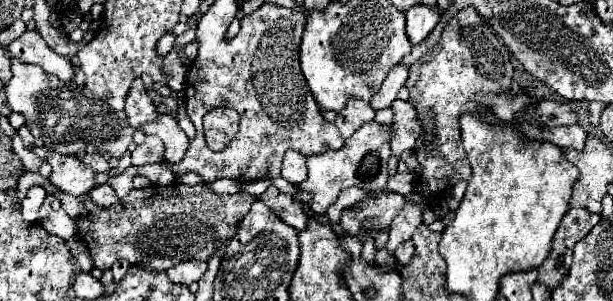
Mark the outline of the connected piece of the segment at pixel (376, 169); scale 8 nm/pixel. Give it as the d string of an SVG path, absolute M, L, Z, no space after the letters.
M375 121L365 123L361 129L357 129L339 151L325 151L321 155L311 155L309 159L309 179L305 183L297 185L297 191L293 195L295 201L307 203L313 213L323 215L331 203L339 197L339 193L347 187L359 187L367 193L381 191L387 185L387 159L391 155L391 127L381 127Z

